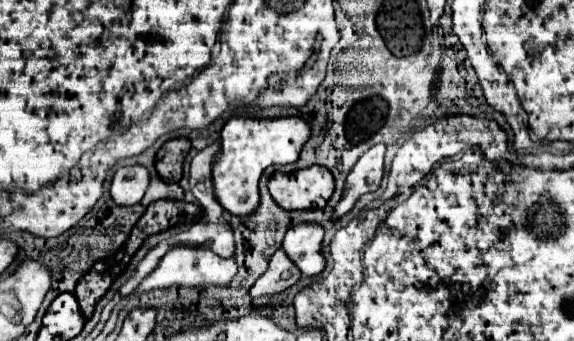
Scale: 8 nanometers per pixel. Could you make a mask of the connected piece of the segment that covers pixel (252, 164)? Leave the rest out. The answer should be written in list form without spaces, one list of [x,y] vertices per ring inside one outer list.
[[[231,117],[221,131],[221,153],[213,165],[215,195],[223,209],[231,215],[245,217],[259,205],[259,177],[275,163],[297,161],[301,147],[309,141],[311,127],[301,117],[275,117],[275,119],[253,119],[253,117]]]

